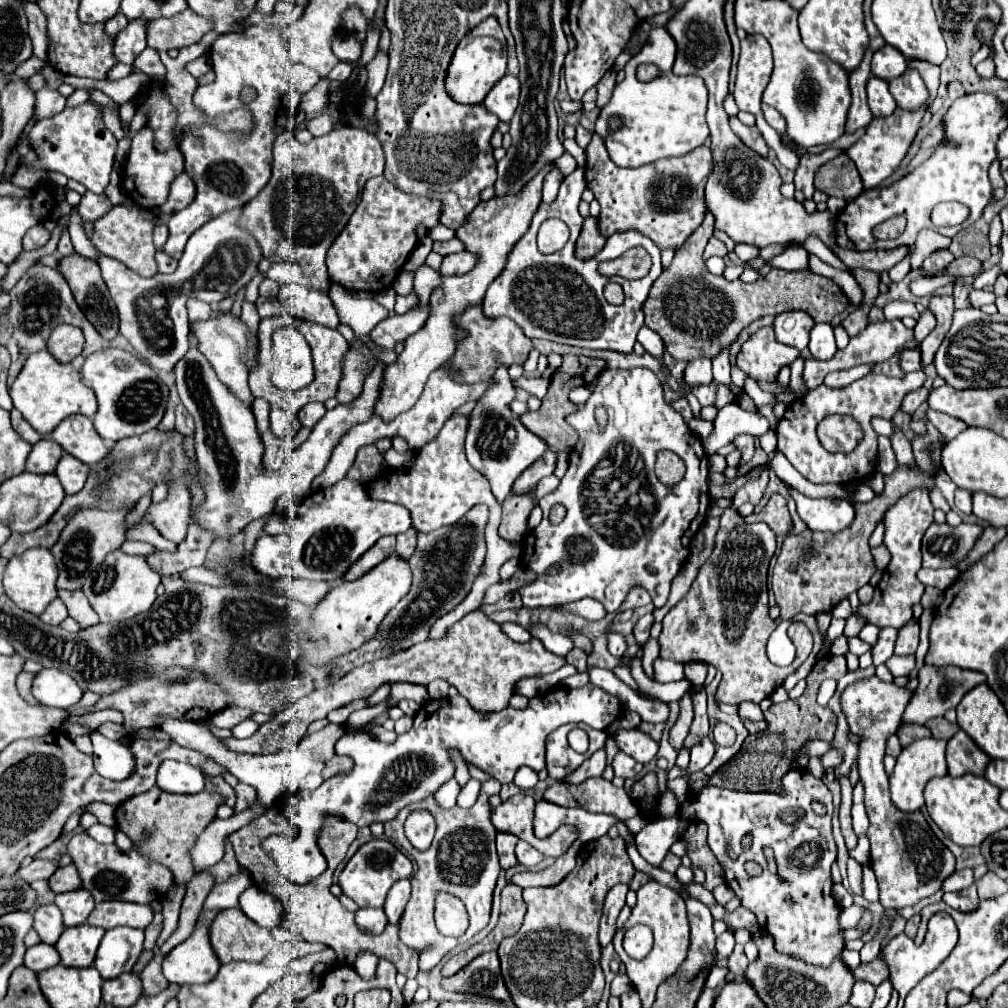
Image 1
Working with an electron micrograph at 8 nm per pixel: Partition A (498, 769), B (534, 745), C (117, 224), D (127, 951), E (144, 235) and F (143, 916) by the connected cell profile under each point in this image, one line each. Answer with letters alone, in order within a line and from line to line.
A B
C E
D
F

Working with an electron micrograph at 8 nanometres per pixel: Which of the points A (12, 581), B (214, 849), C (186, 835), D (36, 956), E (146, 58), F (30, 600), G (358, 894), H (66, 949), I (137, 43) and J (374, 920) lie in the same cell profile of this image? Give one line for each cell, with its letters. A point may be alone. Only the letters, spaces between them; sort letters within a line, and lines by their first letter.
A F
B
C
D
E
G
H
I
J

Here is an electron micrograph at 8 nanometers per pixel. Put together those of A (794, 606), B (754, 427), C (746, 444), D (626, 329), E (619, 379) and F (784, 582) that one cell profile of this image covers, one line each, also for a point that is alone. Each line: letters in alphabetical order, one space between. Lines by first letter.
A F
B
C
D
E

